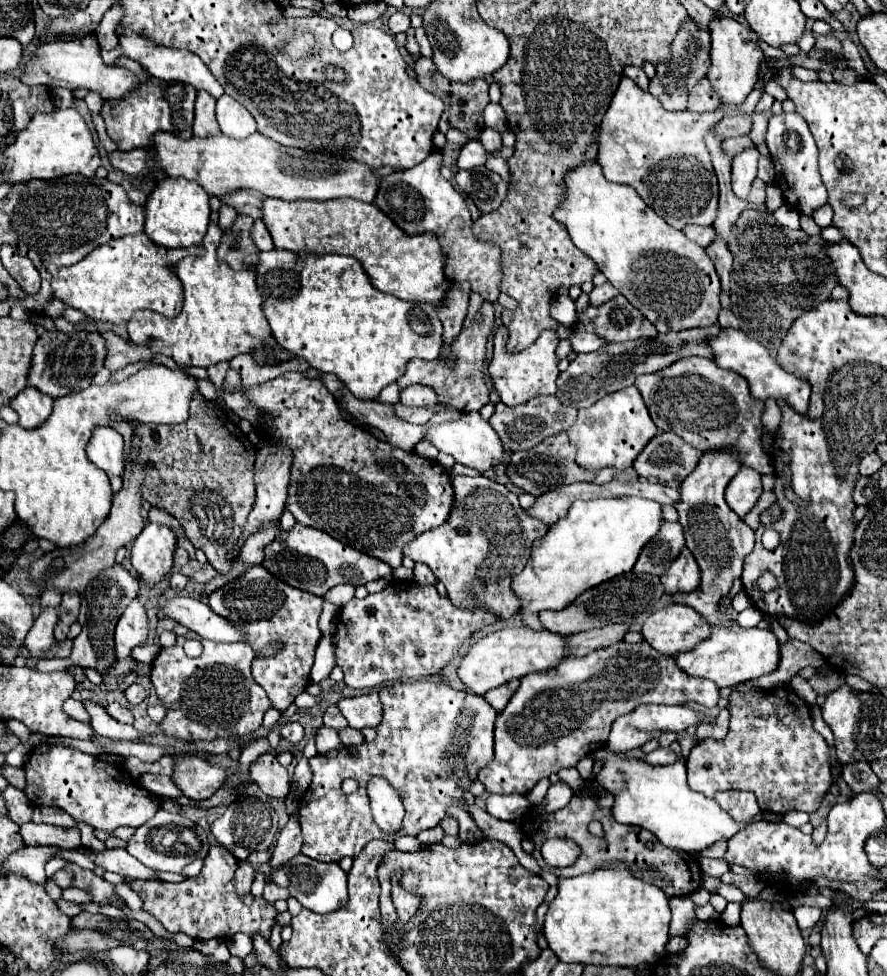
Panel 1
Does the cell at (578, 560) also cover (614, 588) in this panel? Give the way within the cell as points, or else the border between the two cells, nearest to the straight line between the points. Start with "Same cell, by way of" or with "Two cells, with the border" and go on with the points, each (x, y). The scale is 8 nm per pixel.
Two cells, with the border (553, 610), (564, 609), (564, 606), (570, 605), (574, 598), (577, 598), (587, 589), (596, 587), (613, 577), (618, 577), (633, 570)

